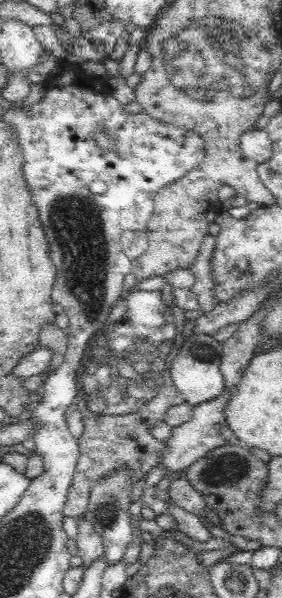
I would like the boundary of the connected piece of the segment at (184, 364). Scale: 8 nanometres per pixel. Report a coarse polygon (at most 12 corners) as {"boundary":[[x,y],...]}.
{"boundary":[[192,334],[170,375],[192,406],[224,396],[222,343]]}

